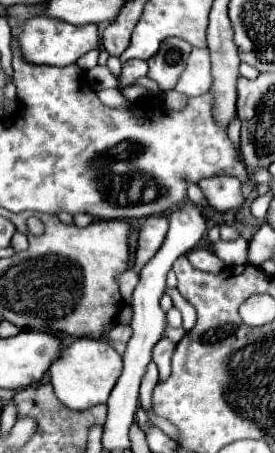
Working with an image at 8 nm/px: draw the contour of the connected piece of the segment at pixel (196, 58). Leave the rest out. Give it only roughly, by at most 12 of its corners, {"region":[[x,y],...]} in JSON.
{"region":[[193,48],[177,92],[201,96],[211,86],[209,48]]}

